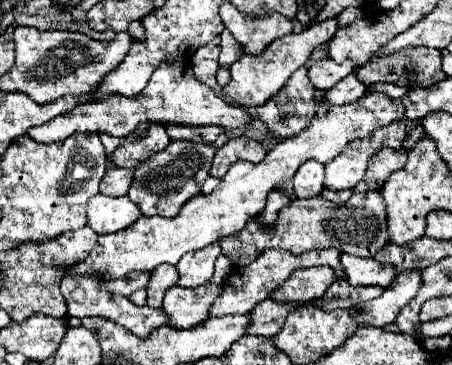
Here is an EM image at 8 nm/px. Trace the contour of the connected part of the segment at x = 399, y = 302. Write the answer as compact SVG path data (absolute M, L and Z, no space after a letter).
M404 271L394 279L394 283L388 289L384 289L384 293L378 299L366 301L362 307L350 309L350 315L360 327L386 327L394 323L400 309L416 297L418 289L420 271Z

